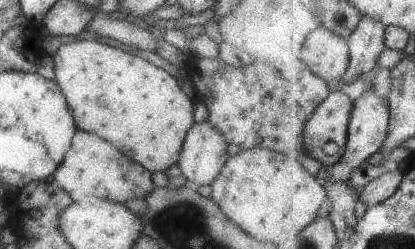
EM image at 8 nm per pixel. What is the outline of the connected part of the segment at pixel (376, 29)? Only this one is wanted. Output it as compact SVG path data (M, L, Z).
M368 17L362 19L359 28L348 38L351 52L348 70L336 80L336 83L331 84L332 86L338 87L350 83L352 78L364 72L370 72L376 66L378 58L387 48L385 28L385 24L380 21L374 21Z

